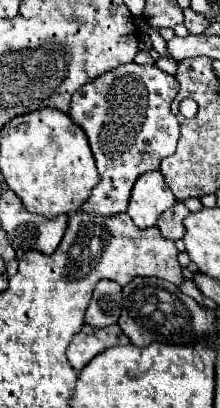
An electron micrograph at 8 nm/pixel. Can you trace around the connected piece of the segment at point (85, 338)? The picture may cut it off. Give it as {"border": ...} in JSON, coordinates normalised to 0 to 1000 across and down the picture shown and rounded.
{"border":[[[382,797],[373,811],[355,821],[327,826],[309,855],[300,855],[300,875],[318,885],[318,895],[345,909],[373,909],[373,900],[436,875],[445,865],[482,860],[491,850],[527,850],[555,841],[555,806],[536,797],[491,797],[464,806]]]}

